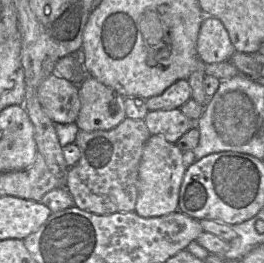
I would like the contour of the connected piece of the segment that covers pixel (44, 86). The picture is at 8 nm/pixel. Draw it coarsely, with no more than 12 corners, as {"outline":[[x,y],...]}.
{"outline":[[52,73],[38,98],[55,124],[76,121],[79,85]]}

